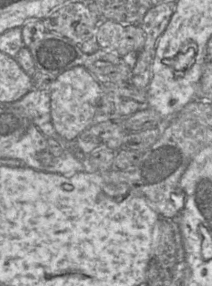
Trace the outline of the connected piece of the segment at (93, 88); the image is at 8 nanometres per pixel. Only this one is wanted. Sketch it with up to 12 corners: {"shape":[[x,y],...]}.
{"shape":[[83,66],[58,75],[52,124],[74,142],[93,124],[100,84]]}

